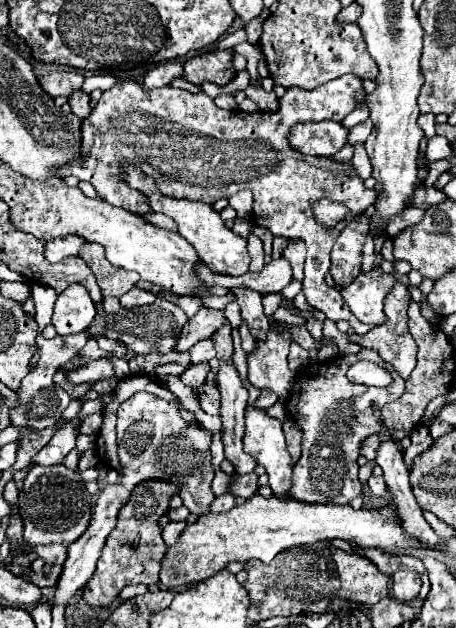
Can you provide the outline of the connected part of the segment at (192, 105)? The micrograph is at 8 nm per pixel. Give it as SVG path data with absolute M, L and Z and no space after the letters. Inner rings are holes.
M351 74L323 86L347 86L343 92L351 94L319 90L315 96L315 90L289 88L283 100L279 98L277 112L249 114L241 110L221 110L203 90L197 94L171 86L143 90L137 80L127 80L103 92L91 116L83 120L83 158L73 166L63 168L59 174L61 178L73 174L79 180L91 182L99 198L141 216L149 214L151 208L147 208L143 192L135 192L119 180L119 164L135 164L141 172L147 172L147 176L159 184L159 192L163 192L163 196L213 204L221 198L231 198L239 190L251 190L255 222L259 226L269 228L273 236L297 238L307 244L303 278L307 304L321 310L329 320L347 320L351 328L363 336L371 330L371 326L355 318L355 314L343 304L339 290L329 288L323 276L329 270L329 252L339 238L339 232L353 220L353 216L361 216L369 204L375 203L377 192L366 188L357 174L351 174L351 170L355 170L353 164L335 162L327 156L303 156L287 144L287 132L291 132L297 122L332 119L341 122L356 107L354 93L364 90L363 80ZM321 198L347 206L347 220L341 220L335 228L323 228L315 216L311 216L311 202Z

